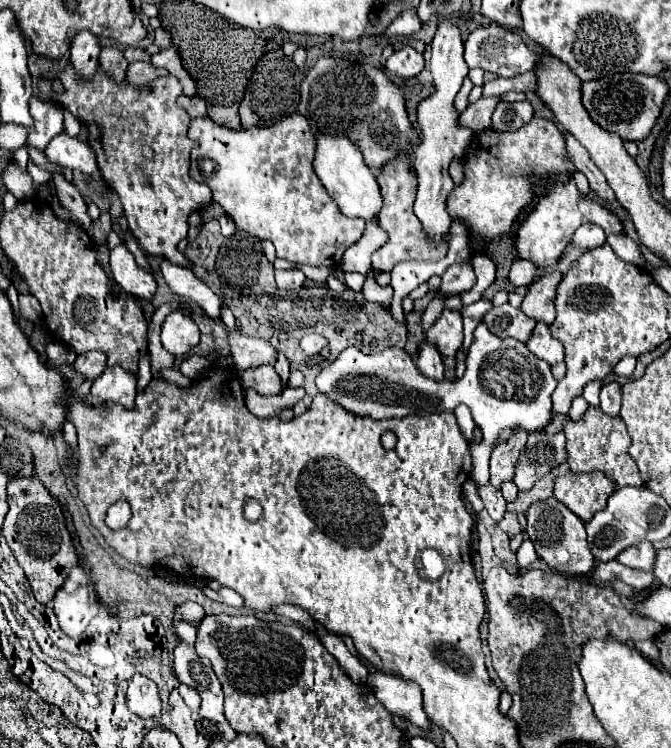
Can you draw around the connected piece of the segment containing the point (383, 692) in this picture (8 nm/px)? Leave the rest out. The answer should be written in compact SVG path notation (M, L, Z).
M382 672L370 674L368 684L372 686L376 698L384 704L384 708L388 712L410 720L414 726L418 726L426 732L430 730L432 724L424 712L422 692L420 692L418 684L406 682L398 676L390 676L390 674L382 674Z

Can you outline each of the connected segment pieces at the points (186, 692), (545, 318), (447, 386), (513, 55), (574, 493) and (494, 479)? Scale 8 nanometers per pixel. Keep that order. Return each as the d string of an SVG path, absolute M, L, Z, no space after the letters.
M180 684L180 688L178 688L178 690L180 690L180 696L184 698L184 702L186 702L194 712L196 712L196 710L198 710L198 704L200 704L200 702L198 702L196 692L194 692L192 688L188 688L186 684Z
M558 270L540 274L530 284L530 288L522 300L522 312L528 318L534 318L534 320L550 326L554 322L554 292L556 292L556 286L560 284L560 280L562 280L562 274Z
M480 322L474 330L474 342L466 356L466 372L456 382L430 382L420 376L414 358L402 348L386 348L378 354L364 354L350 346L316 376L316 388L328 394L330 400L344 404L344 408L356 416L374 416L376 420L402 418L408 414L424 416L438 410L454 410L454 406L466 404L472 410L474 422L484 432L484 440L478 446L472 446L472 478L480 486L488 484L486 464L490 446L498 440L500 432L534 432L544 430L552 422L552 392L556 386L558 380L546 360L534 356L524 342L496 338L484 322Z
M490 24L488 28L476 28L468 40L464 42L464 60L468 68L482 68L494 72L502 78L512 78L524 72L530 72L538 60L538 56L516 36L512 30L506 30L498 24Z
M568 474L554 480L554 496L578 518L588 522L596 512L606 506L608 496L614 492L614 484L606 476L594 474Z
M494 444L492 456L490 456L490 484L496 490L500 490L502 482L514 478L514 470L522 448L524 444L500 444L500 450L496 450L496 444Z

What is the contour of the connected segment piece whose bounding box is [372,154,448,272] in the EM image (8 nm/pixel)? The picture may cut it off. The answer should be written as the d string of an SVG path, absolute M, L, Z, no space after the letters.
M402 154L398 156L398 160L392 160L390 164L386 164L382 176L378 178L382 198L384 198L382 212L378 212L378 224L388 232L388 242L372 256L372 266L384 272L390 272L398 262L404 262L404 260L416 260L416 258L418 260L440 260L448 252L448 242L434 248L434 244L426 244L426 238L422 236L420 222L412 212L416 182L410 176L408 168L410 168L410 156Z

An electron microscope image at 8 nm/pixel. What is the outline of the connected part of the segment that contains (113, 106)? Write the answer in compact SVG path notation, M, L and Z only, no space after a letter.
M68 66L62 74L58 74L58 78L64 84L66 94L54 96L52 88L50 88L50 80L42 80L38 84L40 98L56 100L60 106L68 108L74 116L78 116L78 120L82 124L86 124L88 134L90 134L88 142L96 152L100 172L102 172L106 184L114 192L118 192L122 206L124 206L124 216L128 220L128 226L130 226L132 234L138 238L140 246L148 254L164 256L164 258L172 260L174 264L180 264L180 266L186 266L188 270L192 270L190 260L178 250L178 242L188 236L188 214L196 208L210 204L212 196L210 196L210 188L206 188L206 184L192 180L188 174L192 144L190 144L186 132L190 126L190 116L186 114L184 108L176 106L176 98L182 92L180 82L174 76L166 76L166 78L154 80L150 84L150 88L148 86L130 88L130 86L126 86L126 82L116 84L102 70L98 70L98 74L92 80L82 80L74 74L72 66Z

